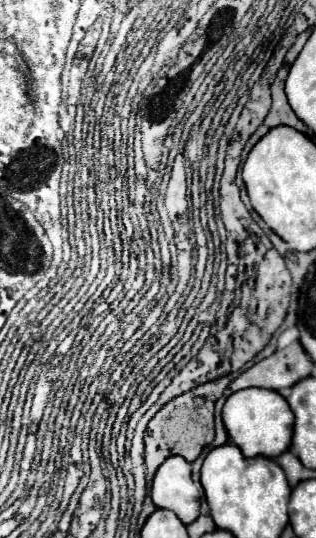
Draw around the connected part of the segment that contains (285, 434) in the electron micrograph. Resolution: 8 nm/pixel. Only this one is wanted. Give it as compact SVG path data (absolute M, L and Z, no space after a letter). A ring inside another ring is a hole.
M245 388L243 392L231 394L223 406L223 424L231 442L239 446L245 458L277 458L291 446L293 416L287 400L279 392L271 392L265 388Z

